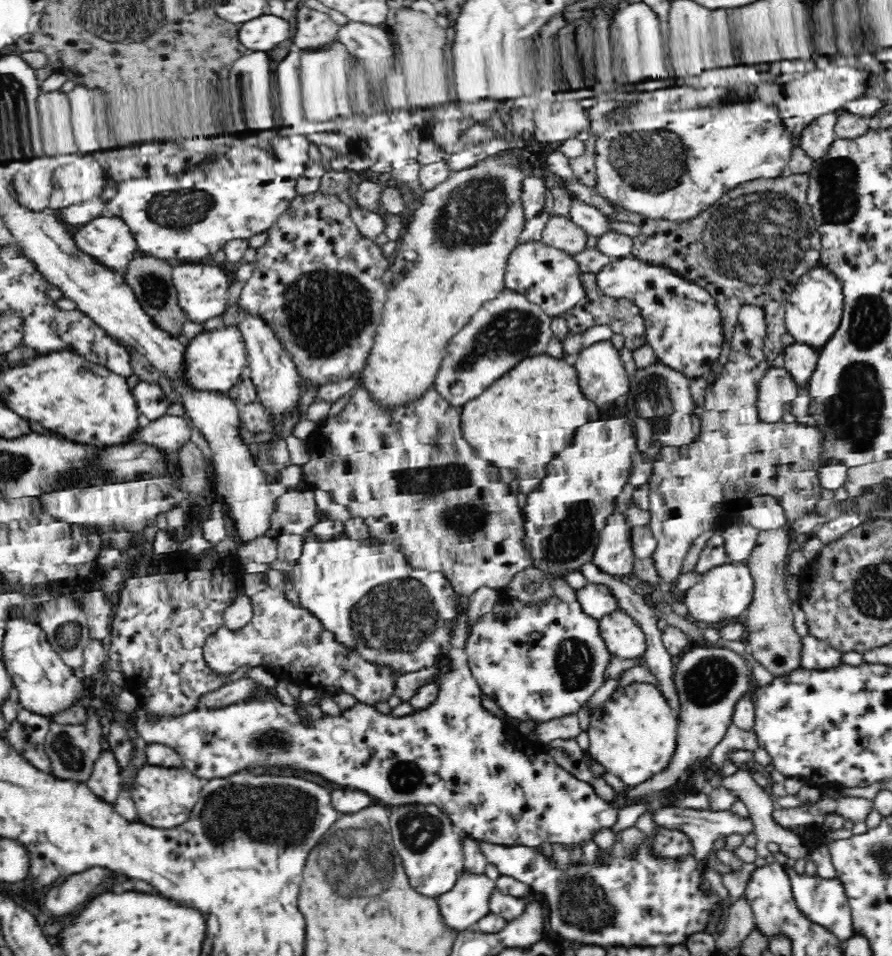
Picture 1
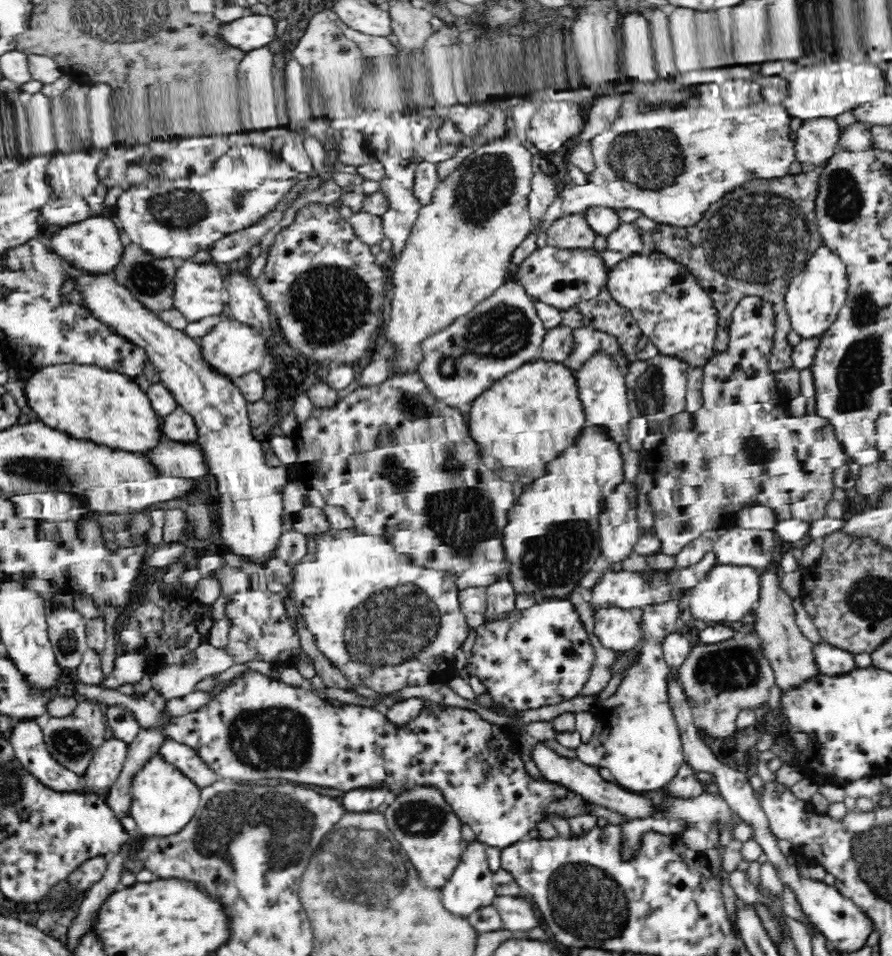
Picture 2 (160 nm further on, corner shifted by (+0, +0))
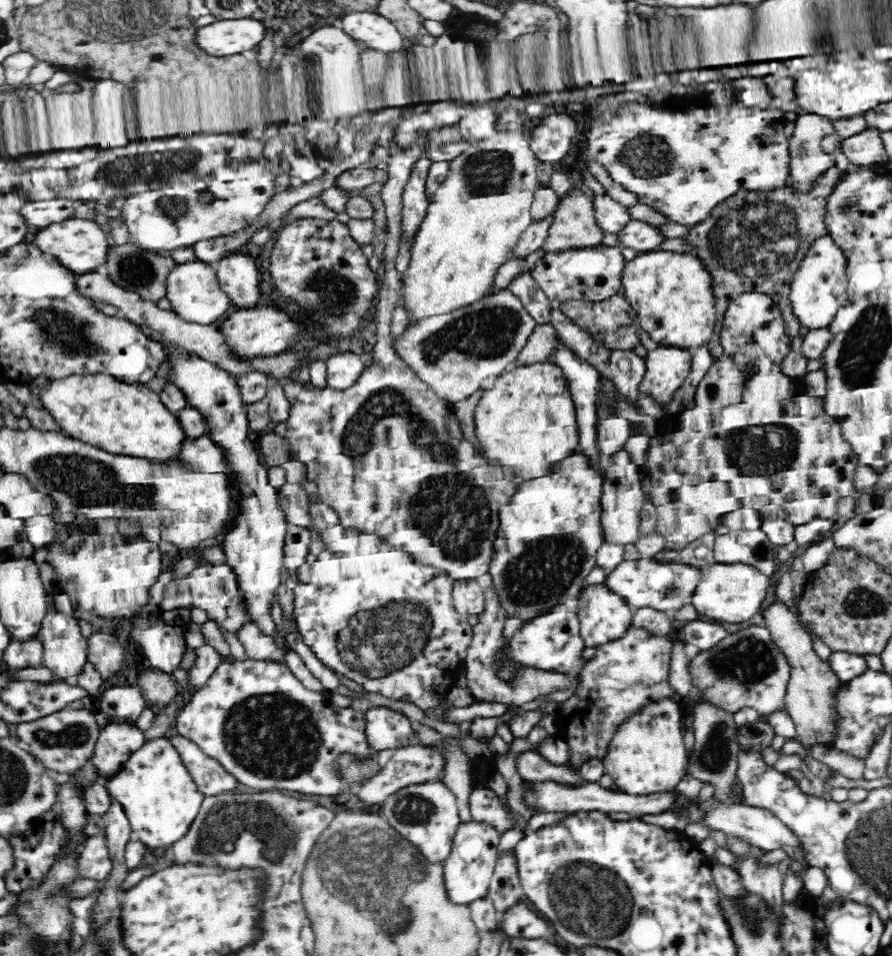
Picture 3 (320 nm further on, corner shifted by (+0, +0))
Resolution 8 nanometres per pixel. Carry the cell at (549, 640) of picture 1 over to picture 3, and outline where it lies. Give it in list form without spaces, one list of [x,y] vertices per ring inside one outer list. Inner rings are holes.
[[[555,604],[546,612],[522,622],[521,626],[493,654],[491,665],[494,674],[512,686],[521,671],[534,668],[560,674],[574,674],[583,664],[582,652],[586,650],[584,637],[580,632],[577,610],[565,604]]]

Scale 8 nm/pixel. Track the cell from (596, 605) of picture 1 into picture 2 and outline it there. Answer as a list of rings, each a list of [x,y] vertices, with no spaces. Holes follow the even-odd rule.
[[[710,550],[698,564],[688,568],[674,568],[666,570],[666,572],[655,572],[654,576],[650,576],[648,573],[630,572],[623,569],[618,572],[609,570],[606,573],[602,573],[599,576],[598,582],[592,586],[590,590],[590,604],[592,604],[592,608],[596,611],[610,607],[634,610],[636,608],[643,608],[646,605],[661,603],[671,599],[672,592],[676,588],[681,588],[681,590],[685,591],[696,586],[700,579],[705,574],[708,574],[708,571],[712,570],[712,567],[716,566],[717,563],[716,553]]]

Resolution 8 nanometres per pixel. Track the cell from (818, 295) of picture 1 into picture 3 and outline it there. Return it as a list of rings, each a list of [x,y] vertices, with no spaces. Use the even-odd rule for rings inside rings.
[[[828,234],[812,244],[800,269],[792,278],[789,292],[792,313],[804,328],[820,330],[820,328],[828,328],[828,325],[834,321],[847,296],[846,268],[847,261],[844,253]]]

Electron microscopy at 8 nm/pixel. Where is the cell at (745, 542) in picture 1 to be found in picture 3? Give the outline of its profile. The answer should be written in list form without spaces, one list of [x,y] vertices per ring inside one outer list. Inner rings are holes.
[[[757,527],[718,535],[713,548],[714,562],[749,564],[768,577],[776,572],[776,554],[775,544]]]

